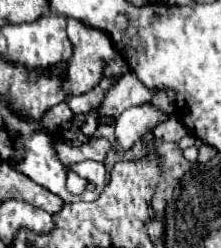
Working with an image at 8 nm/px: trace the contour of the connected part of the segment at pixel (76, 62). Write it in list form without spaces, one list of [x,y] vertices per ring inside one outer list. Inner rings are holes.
[[[67,18],[67,36],[73,44],[73,56],[67,66],[63,92],[79,96],[97,86],[103,64],[113,60],[119,50],[107,32],[91,30],[75,18]]]

